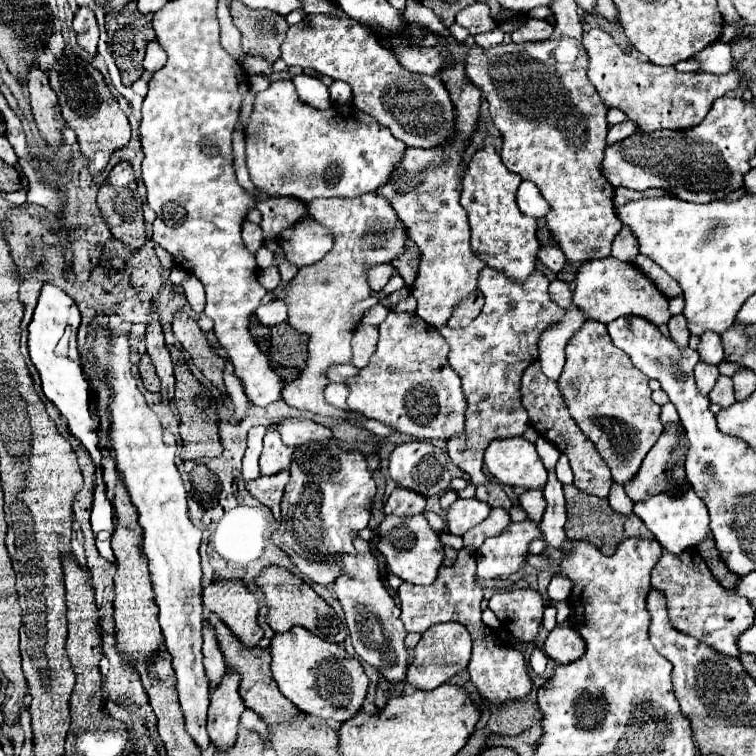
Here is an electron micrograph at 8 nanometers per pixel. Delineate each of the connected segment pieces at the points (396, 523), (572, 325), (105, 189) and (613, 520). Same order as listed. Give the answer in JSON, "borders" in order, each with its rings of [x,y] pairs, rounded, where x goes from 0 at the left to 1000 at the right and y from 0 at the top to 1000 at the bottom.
{"borders":[[[[515,680],[507,685],[507,690],[499,698],[501,717],[499,728],[509,735],[512,751],[528,762],[536,770],[565,775],[575,767],[578,754],[586,743],[586,722],[581,720],[578,704],[570,701],[567,690],[560,685],[560,680],[552,683],[522,683]]],[[[758,405],[758,407],[747,410],[747,418],[739,429],[724,434],[721,442],[716,442],[713,479],[716,479],[718,492],[729,503],[739,503],[739,497],[745,492],[745,481],[747,481],[747,458],[755,450],[755,444],[771,431],[774,423],[776,421],[774,421],[771,410]]],[[[157,214],[147,225],[142,238],[131,249],[128,272],[131,272],[134,286],[139,288],[147,310],[157,320],[163,320],[176,333],[181,333],[181,331],[187,331],[192,325],[192,299],[189,299],[189,278],[187,278],[189,265],[187,265],[187,259],[181,254],[181,241],[179,241],[179,233],[176,233],[176,225],[173,225],[171,214]]],[[[753,640],[750,646],[745,646],[747,651],[747,661],[750,661],[750,690],[747,690],[747,706],[755,714],[776,714],[782,720],[787,720],[798,733],[811,733],[816,728],[816,722],[827,714],[827,712],[853,712],[853,706],[861,706],[853,693],[840,683],[821,683],[816,680],[808,669],[803,659],[787,659],[779,653],[766,651],[766,646],[761,646],[758,640]]]]}

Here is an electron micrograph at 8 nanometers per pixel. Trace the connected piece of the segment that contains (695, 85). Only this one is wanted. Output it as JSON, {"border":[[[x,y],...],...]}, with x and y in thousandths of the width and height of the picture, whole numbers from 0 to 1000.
{"border":[[[792,37],[771,42],[771,63],[779,77],[776,101],[790,116],[798,138],[803,143],[819,143],[829,159],[840,161],[843,175],[866,175],[877,169],[906,172],[922,167],[935,153],[943,132],[972,119],[980,103],[972,93],[946,101],[935,95],[896,95],[893,90],[840,79],[816,63],[811,50]]]}

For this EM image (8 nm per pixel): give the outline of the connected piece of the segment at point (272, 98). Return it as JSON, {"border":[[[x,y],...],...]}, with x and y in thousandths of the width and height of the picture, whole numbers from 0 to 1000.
{"border":[[[364,106],[358,114],[337,127],[335,151],[324,169],[327,222],[337,249],[356,259],[388,259],[401,267],[417,262],[472,262],[488,254],[499,254],[509,246],[522,222],[530,217],[538,193],[528,188],[515,172],[509,172],[493,153],[472,146],[470,140],[438,140],[433,146],[411,143],[401,138],[390,122],[385,106]]]}

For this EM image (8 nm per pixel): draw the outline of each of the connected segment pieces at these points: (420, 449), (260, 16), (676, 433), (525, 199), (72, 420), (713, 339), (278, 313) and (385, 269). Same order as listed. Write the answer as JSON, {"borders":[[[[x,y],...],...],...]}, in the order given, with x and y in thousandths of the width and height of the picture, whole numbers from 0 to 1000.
{"borders":[[[[546,582],[546,585],[536,585],[528,587],[515,606],[515,627],[517,632],[525,638],[525,643],[533,646],[544,646],[554,653],[560,653],[562,659],[578,656],[586,648],[597,648],[594,638],[597,638],[597,627],[591,622],[591,601],[573,590],[570,585],[560,585],[560,582]]],[[[306,3],[306,24],[321,48],[324,71],[348,74],[356,85],[369,79],[372,56],[382,37],[374,21],[358,13],[332,13],[321,3]]],[[[901,558],[882,561],[882,566],[877,566],[872,582],[866,585],[866,590],[853,603],[853,608],[845,619],[845,627],[840,627],[840,635],[835,635],[835,640],[827,643],[827,651],[837,664],[851,664],[851,661],[861,659],[864,653],[874,653],[874,651],[885,651],[888,656],[898,656],[914,646],[909,627],[906,627],[906,614],[893,614],[885,619],[885,608],[888,608],[893,593],[901,587],[903,579],[906,579],[906,566],[901,563]]],[[[689,241],[687,254],[684,254],[684,272],[692,283],[705,286],[705,288],[718,288],[726,278],[726,270],[718,265],[713,249],[702,241]]],[[[57,376],[52,386],[52,397],[44,413],[44,423],[38,429],[38,471],[46,481],[57,521],[62,529],[67,529],[83,553],[89,553],[94,574],[110,587],[110,590],[128,590],[128,566],[131,566],[131,550],[128,542],[120,542],[120,511],[110,497],[107,489],[107,470],[102,462],[102,439],[107,426],[102,402],[75,378]]],[[[930,439],[925,455],[925,471],[935,481],[951,481],[956,476],[956,450],[946,439]]],[[[358,397],[356,402],[343,405],[337,410],[337,415],[340,415],[340,423],[348,431],[361,434],[361,431],[369,431],[372,426],[377,426],[377,421],[380,421],[380,405],[374,402],[374,397]]],[[[504,349],[504,352],[491,354],[488,357],[488,376],[491,376],[493,386],[504,386],[517,365],[520,365],[520,352],[517,349]]]]}

